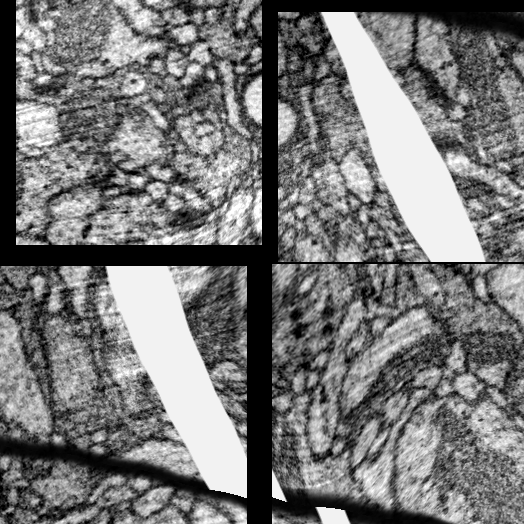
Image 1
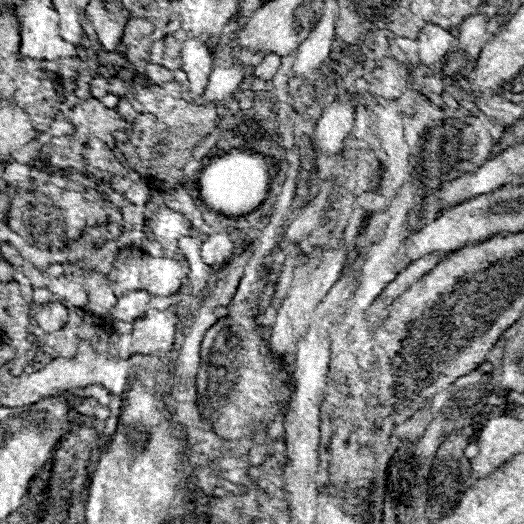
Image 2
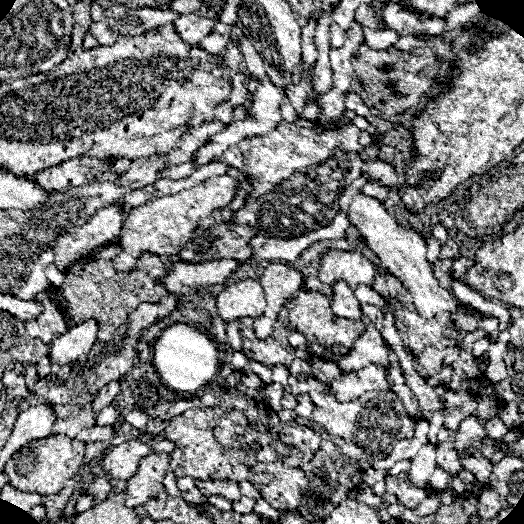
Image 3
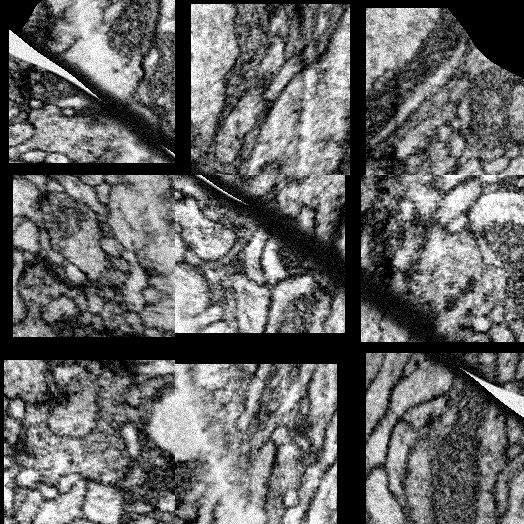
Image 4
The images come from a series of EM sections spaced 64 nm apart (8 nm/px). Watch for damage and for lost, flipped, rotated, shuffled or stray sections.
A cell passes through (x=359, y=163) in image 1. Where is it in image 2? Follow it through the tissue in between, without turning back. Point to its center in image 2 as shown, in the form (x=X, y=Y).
(x=335, y=123)

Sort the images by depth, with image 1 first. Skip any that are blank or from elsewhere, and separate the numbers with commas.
1, 3, 2, 4

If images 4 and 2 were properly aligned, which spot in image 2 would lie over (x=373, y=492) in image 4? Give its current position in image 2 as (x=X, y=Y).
(x=411, y=245)

